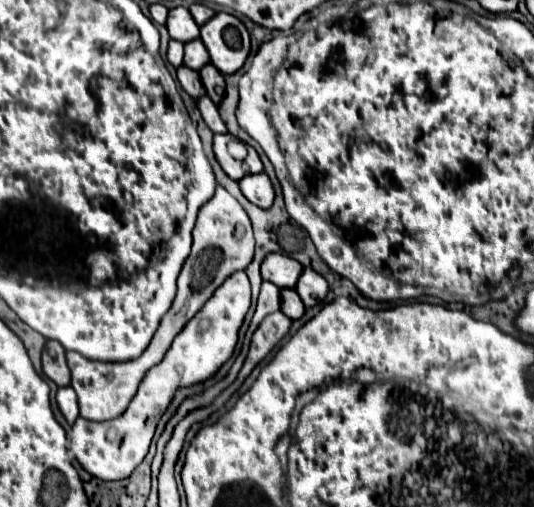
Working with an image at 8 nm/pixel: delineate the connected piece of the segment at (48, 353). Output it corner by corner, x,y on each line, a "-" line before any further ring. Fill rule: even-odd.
48,340
42,354
42,370
56,386
70,386
70,370
66,366
64,350
58,342

